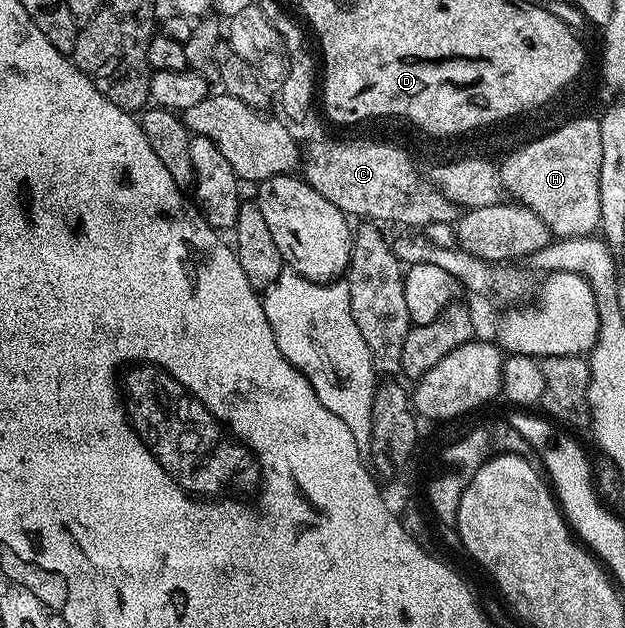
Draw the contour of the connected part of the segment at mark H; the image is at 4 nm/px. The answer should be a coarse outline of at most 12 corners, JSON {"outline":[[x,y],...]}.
{"outline":[[596,117],[521,147],[505,174],[558,239],[600,227]]}

